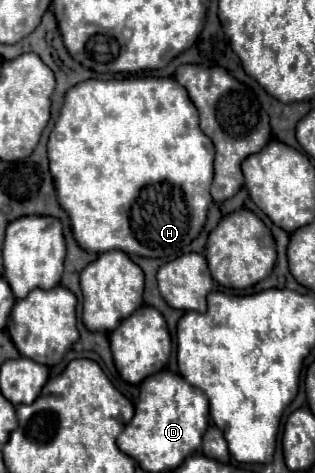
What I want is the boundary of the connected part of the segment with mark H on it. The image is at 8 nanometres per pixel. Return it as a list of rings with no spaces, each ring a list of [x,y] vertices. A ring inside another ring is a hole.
[[[138,76],[138,78],[124,78],[124,80],[88,80],[82,84],[76,84],[68,90],[64,106],[60,110],[60,118],[50,134],[48,140],[48,158],[50,168],[56,184],[56,194],[60,200],[60,206],[68,212],[74,236],[78,244],[84,250],[90,252],[108,252],[108,250],[124,250],[126,254],[138,254],[146,258],[176,258],[184,254],[190,246],[190,242],[198,236],[206,222],[208,206],[212,202],[210,198],[210,182],[212,182],[212,162],[214,162],[214,144],[198,126],[198,110],[194,102],[190,100],[184,86],[180,86],[174,78],[150,78],[150,76]]]

